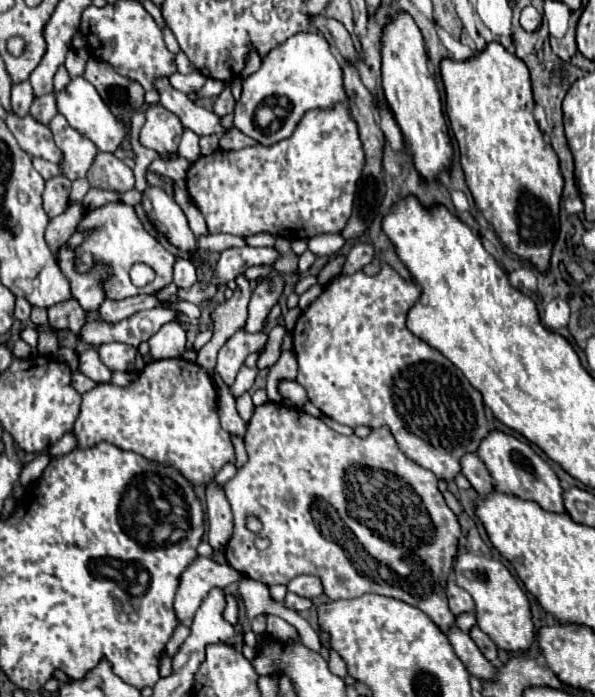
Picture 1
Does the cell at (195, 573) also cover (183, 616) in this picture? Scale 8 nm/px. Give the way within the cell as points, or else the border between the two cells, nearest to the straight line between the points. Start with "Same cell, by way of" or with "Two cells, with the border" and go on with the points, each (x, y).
Same cell, by way of (185, 594)

